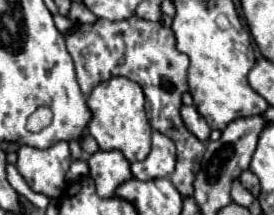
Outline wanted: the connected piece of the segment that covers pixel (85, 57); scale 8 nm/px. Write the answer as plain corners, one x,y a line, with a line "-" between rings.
131,16
123,22
109,22
99,18
93,24
77,24
65,36
65,42
75,64
77,82
85,96
97,84
113,76
125,76
143,88
151,128
171,138
177,146
177,164
169,178
183,198
193,198
193,180
201,168
205,144
201,140
195,140
195,136
185,128
179,114
183,106
181,98
189,90
187,86
189,60
183,52
177,50
173,30
161,26
161,22
149,22
139,16

